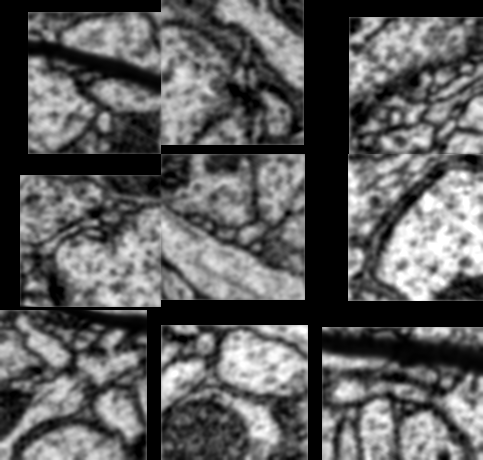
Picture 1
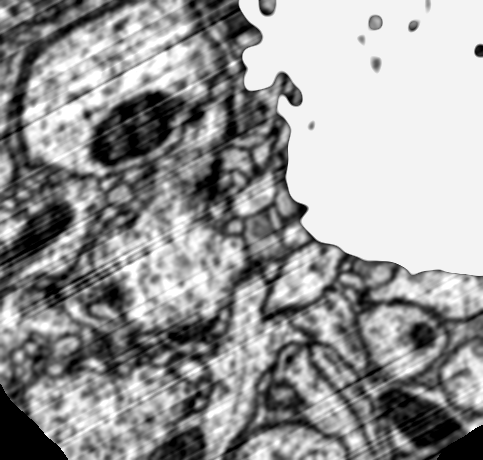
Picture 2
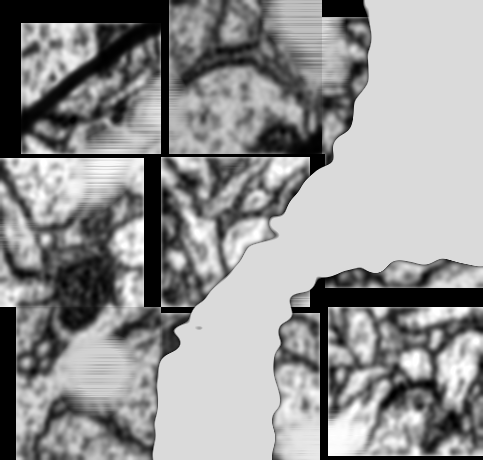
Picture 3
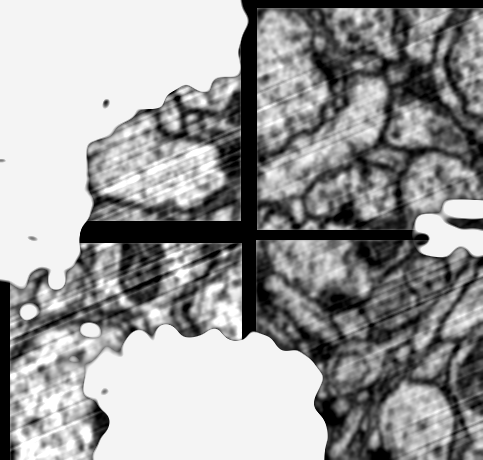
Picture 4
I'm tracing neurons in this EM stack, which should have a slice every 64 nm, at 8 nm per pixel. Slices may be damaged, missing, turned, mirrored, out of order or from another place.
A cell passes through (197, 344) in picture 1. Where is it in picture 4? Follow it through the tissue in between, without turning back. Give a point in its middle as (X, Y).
(427, 370)

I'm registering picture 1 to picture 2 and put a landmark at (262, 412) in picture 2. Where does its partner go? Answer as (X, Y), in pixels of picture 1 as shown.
(91, 413)

